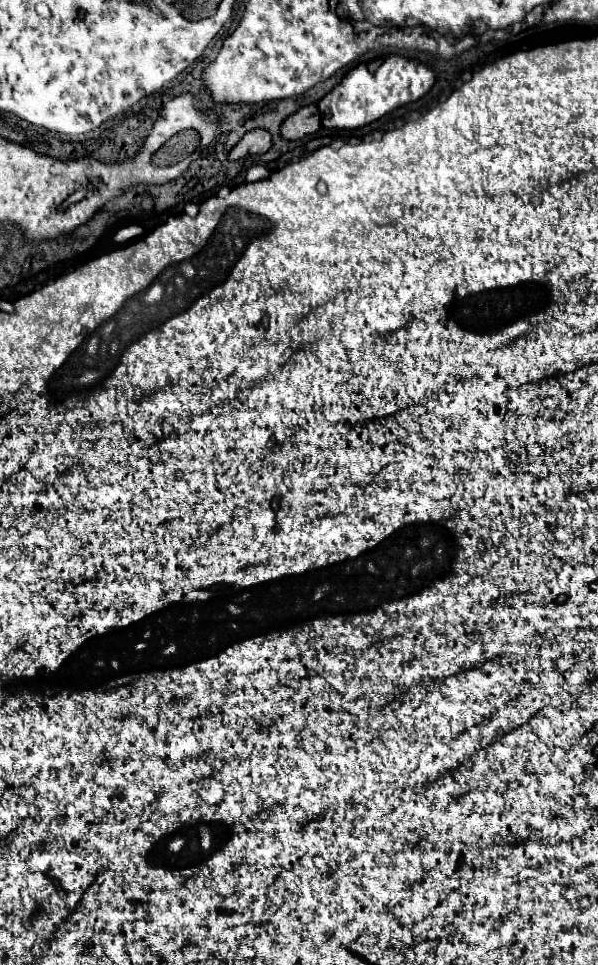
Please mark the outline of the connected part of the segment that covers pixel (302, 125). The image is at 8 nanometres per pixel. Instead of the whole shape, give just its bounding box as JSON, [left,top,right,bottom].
[281,104,321,140]

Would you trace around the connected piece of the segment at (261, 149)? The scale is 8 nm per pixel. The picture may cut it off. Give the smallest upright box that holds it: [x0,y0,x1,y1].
[229,128,273,160]

